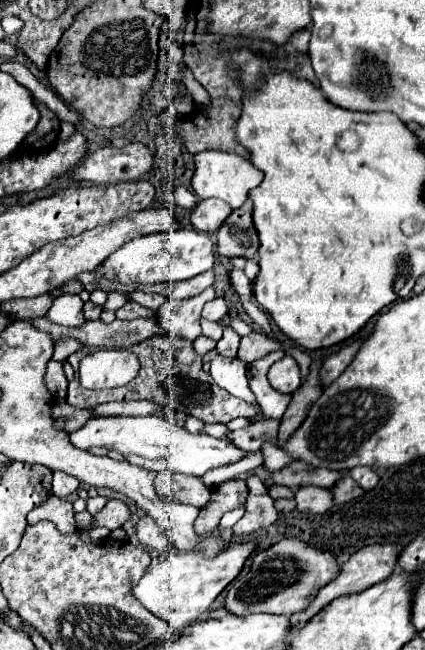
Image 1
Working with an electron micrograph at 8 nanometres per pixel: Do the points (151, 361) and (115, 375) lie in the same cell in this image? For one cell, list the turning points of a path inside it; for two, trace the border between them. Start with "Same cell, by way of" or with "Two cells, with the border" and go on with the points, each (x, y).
Two cells, with the border (80, 381), (86, 389), (91, 390), (110, 390), (131, 383), (138, 376), (141, 369), (138, 357), (131, 350)

